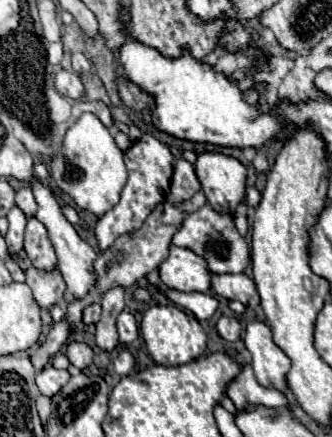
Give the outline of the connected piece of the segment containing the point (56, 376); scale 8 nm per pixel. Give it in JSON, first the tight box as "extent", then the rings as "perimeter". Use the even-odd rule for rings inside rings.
{"extent":[35,365,69,397],"perimeter":[[[47,365],[43,371],[37,373],[35,377],[35,383],[41,391],[41,395],[47,395],[47,397],[53,397],[61,391],[61,387],[69,381],[69,373],[67,371],[59,371],[55,369],[53,365]]]}

